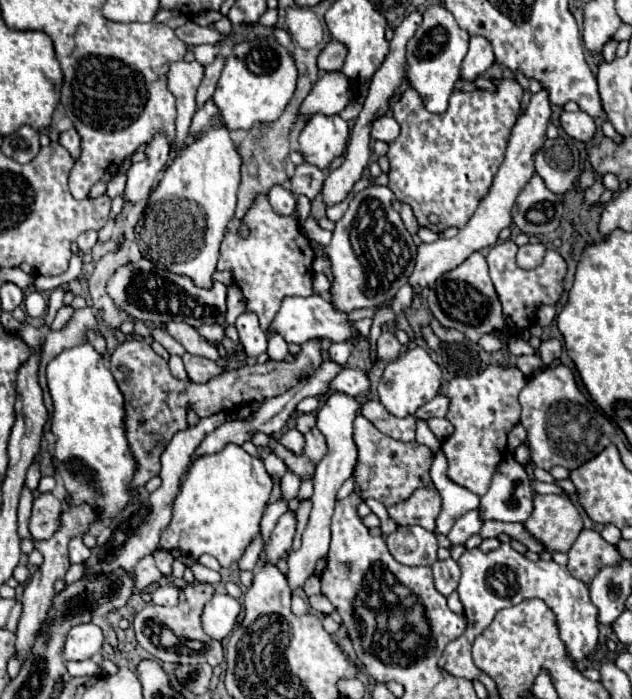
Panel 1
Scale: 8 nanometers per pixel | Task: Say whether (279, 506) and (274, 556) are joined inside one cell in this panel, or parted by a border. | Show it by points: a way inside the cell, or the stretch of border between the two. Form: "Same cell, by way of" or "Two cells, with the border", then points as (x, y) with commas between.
Two cells, with the border (264, 543), (269, 542), (271, 532), (277, 525), (279, 518), (288, 511)

